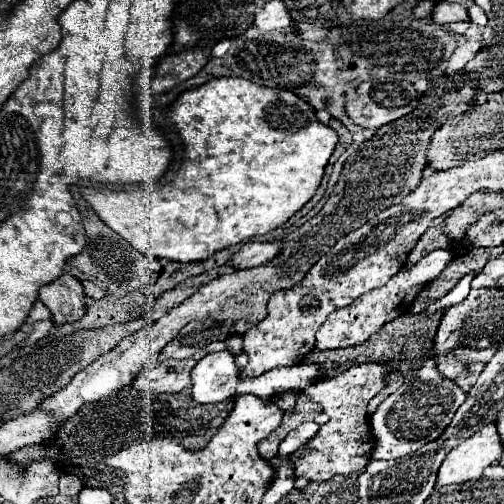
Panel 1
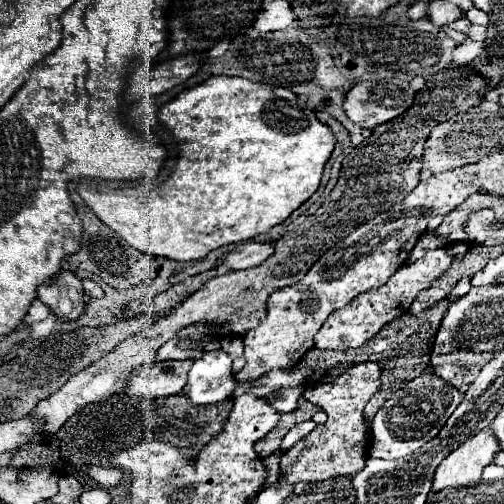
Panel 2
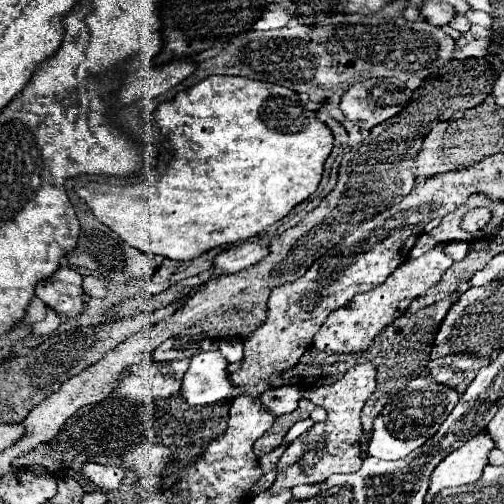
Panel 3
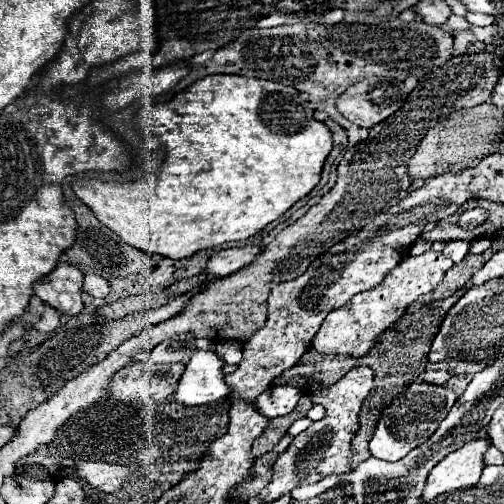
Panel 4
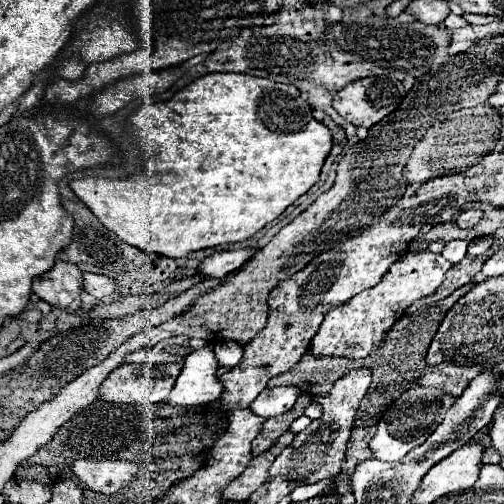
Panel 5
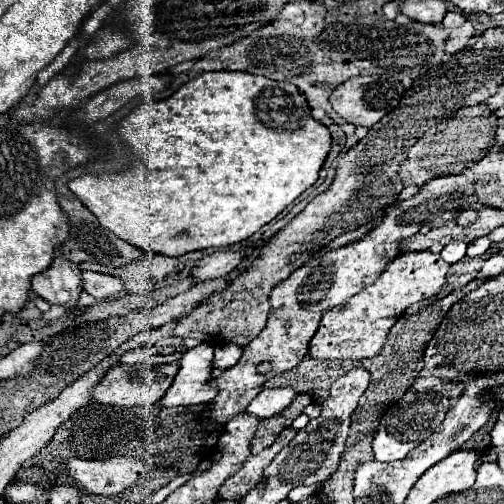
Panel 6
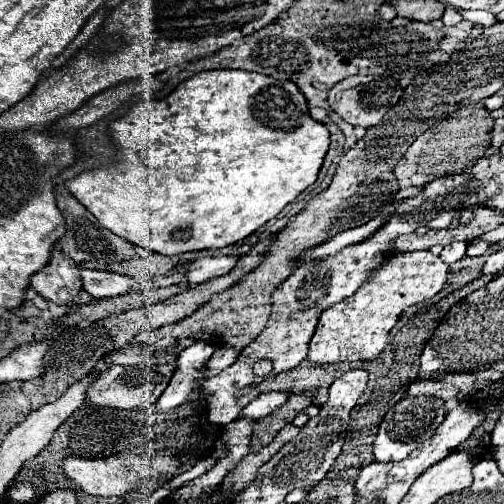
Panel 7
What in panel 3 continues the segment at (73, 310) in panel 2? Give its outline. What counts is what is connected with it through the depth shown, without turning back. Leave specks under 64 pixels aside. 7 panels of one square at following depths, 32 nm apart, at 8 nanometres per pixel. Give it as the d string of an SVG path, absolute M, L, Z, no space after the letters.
M60 266L36 286L36 296L62 318L74 318L82 312L82 294L82 274L68 266Z

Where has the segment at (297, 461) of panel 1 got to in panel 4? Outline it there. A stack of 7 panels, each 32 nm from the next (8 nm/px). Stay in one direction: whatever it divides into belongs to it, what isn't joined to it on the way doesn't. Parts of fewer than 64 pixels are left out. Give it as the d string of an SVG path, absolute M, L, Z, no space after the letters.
M352 368L346 376L342 376L330 390L322 390L318 394L310 394L314 404L322 404L326 416L318 422L312 422L308 430L292 440L292 444L278 456L272 468L272 480L266 488L260 490L258 498L264 502L274 502L280 496L292 492L294 486L314 484L332 474L350 472L350 442L358 428L358 420L354 420L360 412L360 404L373 388L373 371L371 368Z

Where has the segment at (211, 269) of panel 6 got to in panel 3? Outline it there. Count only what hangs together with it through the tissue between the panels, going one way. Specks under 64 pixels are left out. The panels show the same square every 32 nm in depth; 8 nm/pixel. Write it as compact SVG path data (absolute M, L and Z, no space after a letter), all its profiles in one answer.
M246 242L242 246L234 246L234 248L220 252L220 256L216 256L212 262L212 270L216 276L234 274L234 272L240 272L240 270L256 264L266 254L268 254L268 246Z

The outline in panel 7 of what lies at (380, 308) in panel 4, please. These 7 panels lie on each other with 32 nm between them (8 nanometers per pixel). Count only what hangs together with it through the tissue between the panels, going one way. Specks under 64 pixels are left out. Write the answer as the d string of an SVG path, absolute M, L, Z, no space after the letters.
M426 252L392 254L378 268L368 272L368 280L346 300L326 308L316 324L310 340L308 360L316 366L352 360L374 360L388 342L388 332L398 316L414 304L430 300L446 284L446 264L440 256Z

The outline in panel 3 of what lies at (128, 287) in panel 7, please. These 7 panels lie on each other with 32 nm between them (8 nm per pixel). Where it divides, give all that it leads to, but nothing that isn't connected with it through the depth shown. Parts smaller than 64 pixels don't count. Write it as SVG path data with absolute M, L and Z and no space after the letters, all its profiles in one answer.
M84 276L84 294L88 296L94 296L94 298L106 298L106 286L104 286L104 280L96 278L96 276Z

